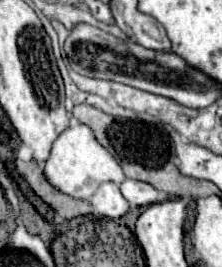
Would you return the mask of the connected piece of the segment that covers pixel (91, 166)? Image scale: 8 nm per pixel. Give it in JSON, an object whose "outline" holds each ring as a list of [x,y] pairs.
{"outline":[[[71,121],[71,125],[53,143],[51,155],[45,163],[45,177],[61,193],[83,201],[89,201],[91,193],[95,193],[101,183],[113,181],[119,185],[125,179],[123,171],[119,169],[119,163],[111,157],[111,153],[107,153],[107,149],[103,149],[95,141],[91,129],[87,129],[87,125],[79,121]]]}

